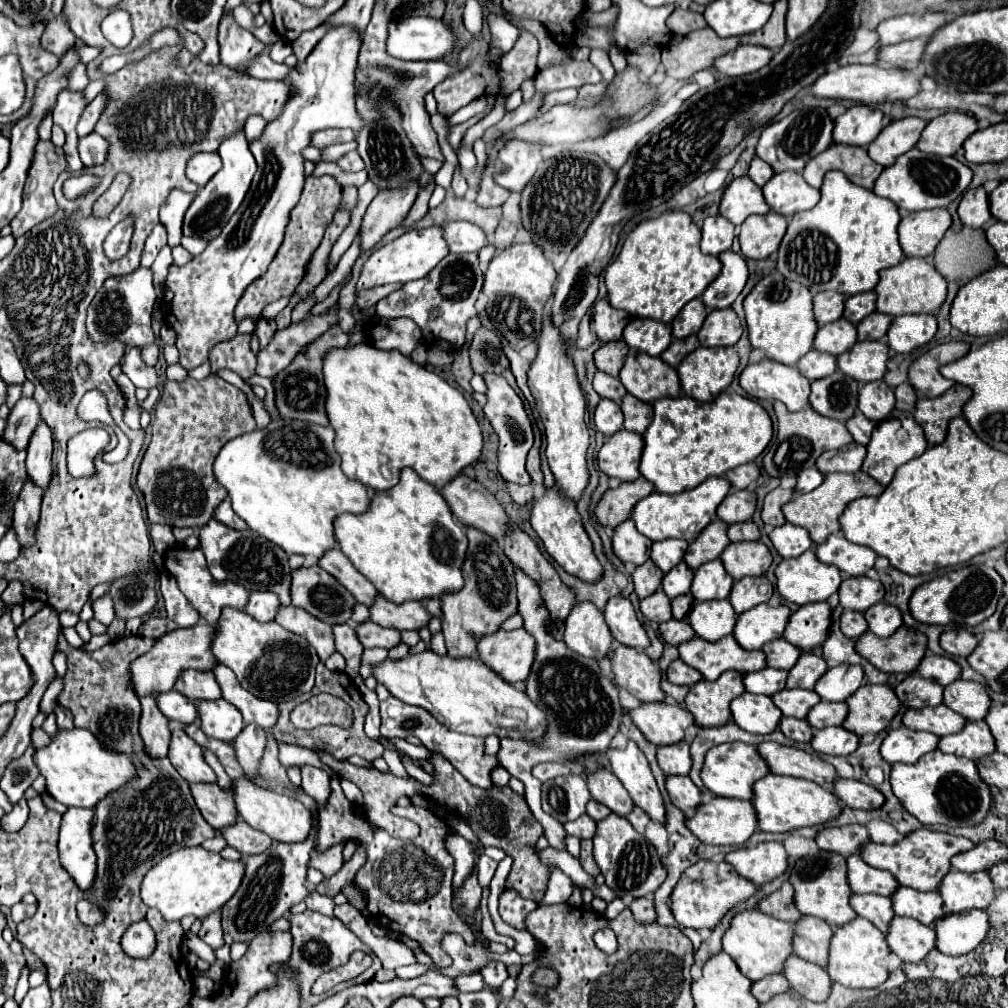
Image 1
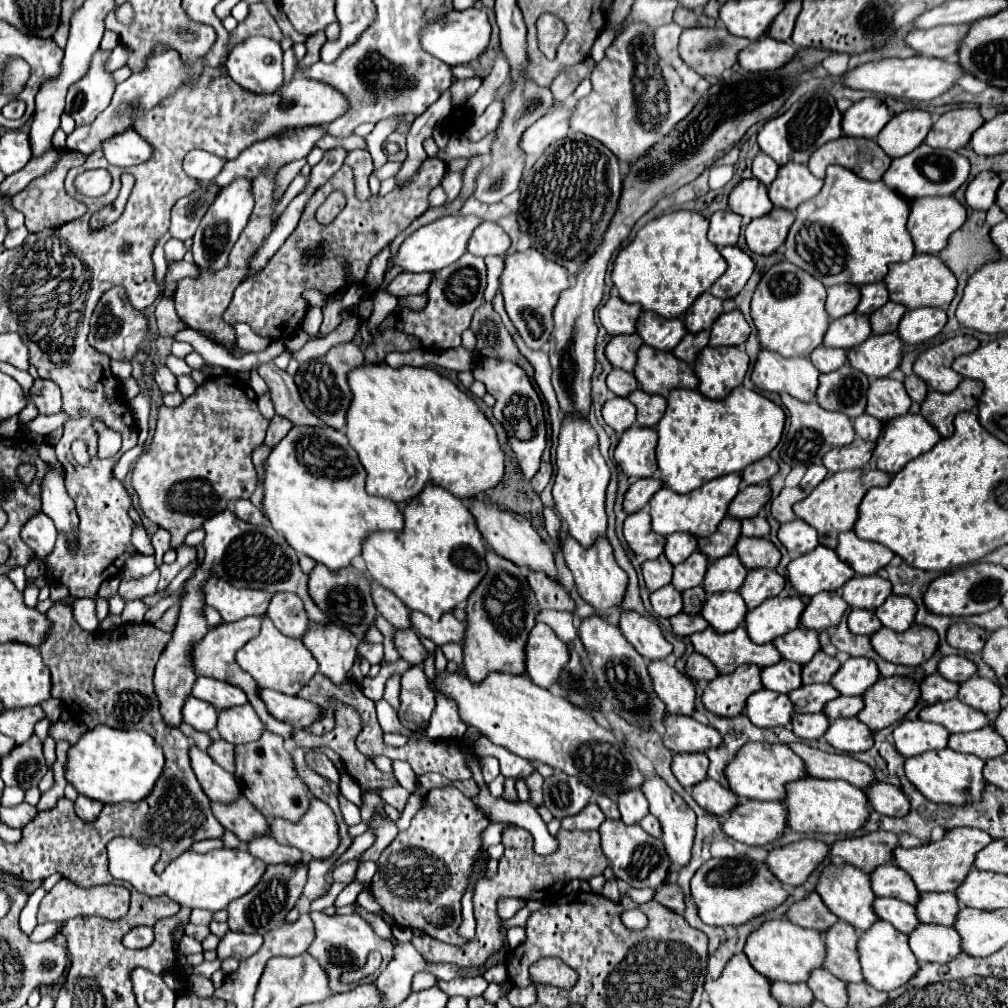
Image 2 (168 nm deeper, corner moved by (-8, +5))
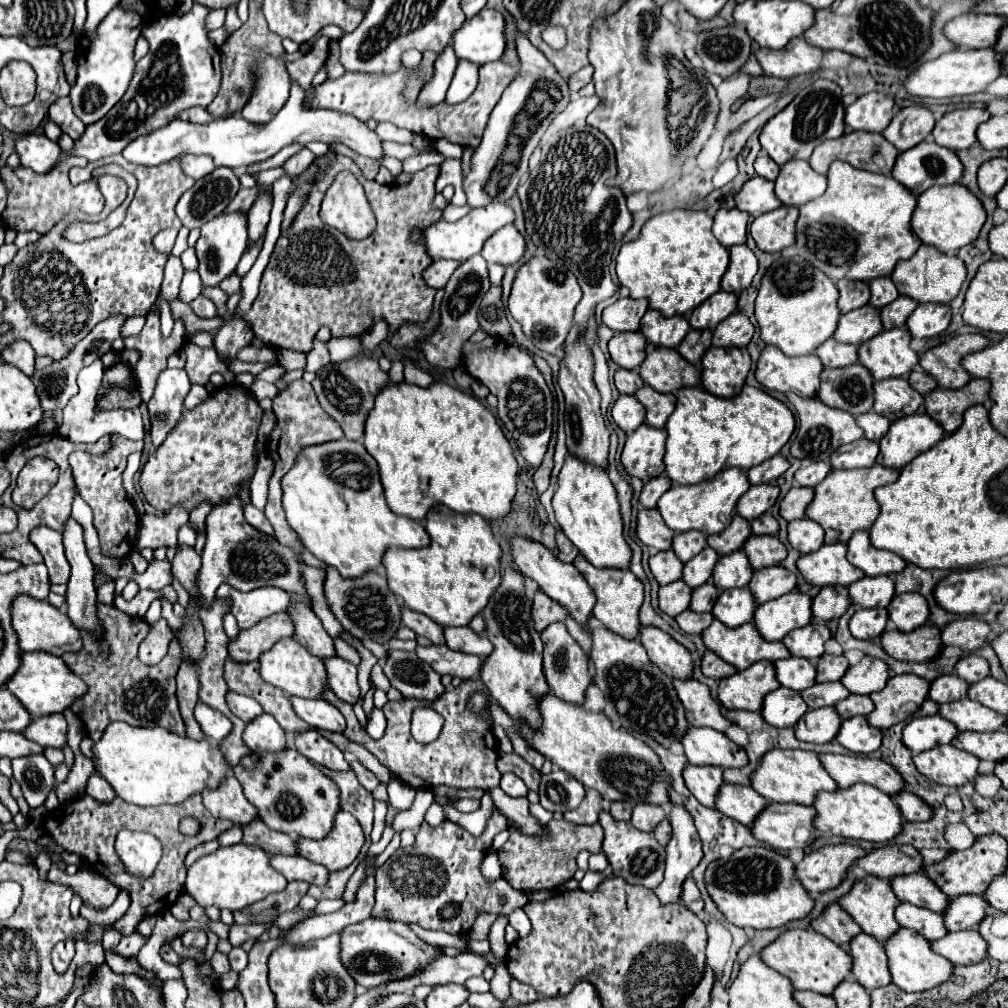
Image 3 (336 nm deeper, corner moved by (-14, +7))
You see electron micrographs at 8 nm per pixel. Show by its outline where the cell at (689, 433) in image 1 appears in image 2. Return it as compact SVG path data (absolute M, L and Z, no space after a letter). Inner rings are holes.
M744 386L732 390L732 394L728 394L728 398L724 400L708 400L698 390L676 388L670 392L666 414L658 422L656 460L660 468L660 480L664 482L664 486L676 490L678 494L688 494L726 472L740 474L748 464L768 456L776 448L776 444L782 438L784 418L784 410L780 406Z

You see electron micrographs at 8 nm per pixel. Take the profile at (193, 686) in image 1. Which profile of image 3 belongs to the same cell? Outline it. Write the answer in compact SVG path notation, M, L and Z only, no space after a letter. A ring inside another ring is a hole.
M228 690L228 694L226 694L226 704L232 710L232 714L236 714L244 722L250 722L250 720L254 720L256 716L260 716L264 712L262 706L254 698L232 692L232 690Z

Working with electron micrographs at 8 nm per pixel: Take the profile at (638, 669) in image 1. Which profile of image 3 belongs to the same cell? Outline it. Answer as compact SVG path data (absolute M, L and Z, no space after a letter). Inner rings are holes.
M672 680L678 692L678 698L686 710L686 720L690 726L710 726L718 732L724 732L732 722L720 714L718 702L710 696L706 684L690 680Z

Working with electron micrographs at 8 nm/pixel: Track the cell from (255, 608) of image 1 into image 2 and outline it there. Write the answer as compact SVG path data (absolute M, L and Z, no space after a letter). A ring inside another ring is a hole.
M278 592L272 596L272 602L268 606L268 618L282 630L282 634L302 640L302 636L308 632L308 614L302 606L302 600L294 594Z

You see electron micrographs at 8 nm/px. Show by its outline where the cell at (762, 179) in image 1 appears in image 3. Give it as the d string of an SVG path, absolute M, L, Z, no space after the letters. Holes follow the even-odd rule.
M762 150L754 162L754 168L756 168L756 174L766 178L766 180L776 180L778 178L778 172L780 172L780 166Z

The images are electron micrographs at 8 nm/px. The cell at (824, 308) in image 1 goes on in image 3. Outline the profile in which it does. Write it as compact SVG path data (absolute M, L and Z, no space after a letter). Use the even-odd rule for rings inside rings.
M840 280L838 282L838 290L840 290L840 300L838 300L838 308L842 314L862 308L868 304L870 298L870 288L866 282L854 282L854 280Z

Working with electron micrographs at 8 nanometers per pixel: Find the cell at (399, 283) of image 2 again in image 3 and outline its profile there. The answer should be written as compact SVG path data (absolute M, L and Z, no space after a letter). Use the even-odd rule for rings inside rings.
M434 260L434 262L426 268L426 272L422 272L422 278L426 280L426 284L428 284L430 288L440 290L440 288L446 286L448 278L450 278L452 272L458 268L458 264L460 264L460 262L456 262L456 260Z

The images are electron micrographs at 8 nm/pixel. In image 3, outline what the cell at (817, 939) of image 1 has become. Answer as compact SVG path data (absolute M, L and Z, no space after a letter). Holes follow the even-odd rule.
M864 932L854 936L854 940L850 940L848 944L848 954L852 958L852 976L866 990L880 988L892 982L882 944L872 936Z

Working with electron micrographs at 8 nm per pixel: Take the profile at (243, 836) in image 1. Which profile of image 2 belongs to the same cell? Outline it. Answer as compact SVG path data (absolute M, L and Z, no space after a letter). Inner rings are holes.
M264 836L264 838L256 838L252 842L248 842L248 852L266 862L266 864L272 864L272 866L278 866L278 864L288 864L288 866L298 866L304 862L304 856L300 850L292 848L292 846L280 846L274 838L270 836Z

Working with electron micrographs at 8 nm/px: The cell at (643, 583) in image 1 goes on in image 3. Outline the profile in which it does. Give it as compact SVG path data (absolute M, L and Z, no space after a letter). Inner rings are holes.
M674 550L658 552L656 556L650 558L650 570L652 570L652 574L660 586L666 586L674 580L680 580L682 568L684 568L684 564L678 560Z

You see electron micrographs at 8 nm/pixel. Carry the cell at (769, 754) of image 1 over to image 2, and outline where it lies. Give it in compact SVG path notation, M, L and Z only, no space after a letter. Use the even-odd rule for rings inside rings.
M800 742L790 744L790 748L804 760L808 774L814 778L824 778L824 780L840 778L850 784L856 784L862 790L874 782L872 768L860 760L854 760L848 754L828 754Z

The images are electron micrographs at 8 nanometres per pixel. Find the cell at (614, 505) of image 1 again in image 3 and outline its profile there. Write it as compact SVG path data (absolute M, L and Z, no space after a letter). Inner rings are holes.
M658 476L658 478L648 480L648 482L644 484L644 488L642 488L640 504L642 504L644 508L656 508L658 498L670 488L670 484L672 484L672 482L668 480L668 476Z

